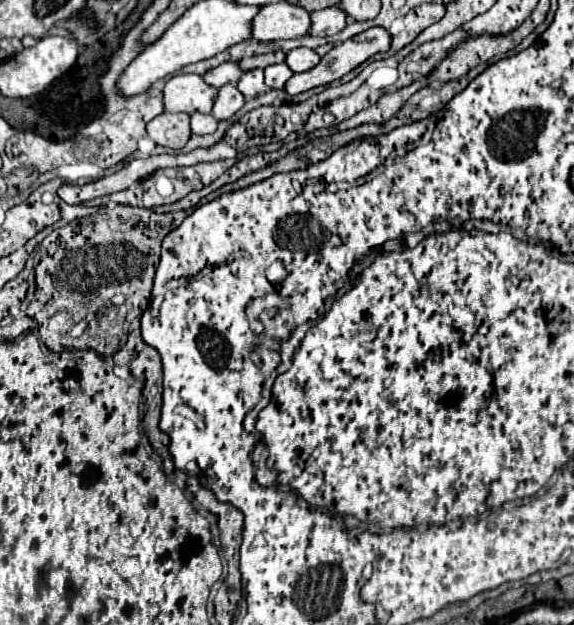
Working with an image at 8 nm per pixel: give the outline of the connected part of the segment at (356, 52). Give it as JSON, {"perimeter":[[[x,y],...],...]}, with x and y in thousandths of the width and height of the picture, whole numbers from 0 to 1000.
{"perimeter":[[[652,42],[652,45],[645,45],[645,48],[631,51],[631,54],[624,54],[624,58],[610,61],[610,64],[603,64],[603,67],[592,67],[592,70],[585,70],[585,74],[557,96],[554,106],[547,106],[547,109],[537,112],[537,115],[512,118],[512,122],[498,131],[498,141],[495,141],[495,144],[498,144],[505,154],[516,154],[516,150],[533,147],[533,144],[540,144],[540,141],[575,134],[575,131],[596,125],[599,118],[606,118],[610,112],[617,112],[620,106],[627,106],[627,102],[631,102],[634,96],[641,96],[645,90],[652,90],[652,86],[659,86],[659,83],[672,83],[672,80],[679,77],[679,64],[683,64],[683,58],[679,58],[679,51],[676,51],[672,45]]]}

